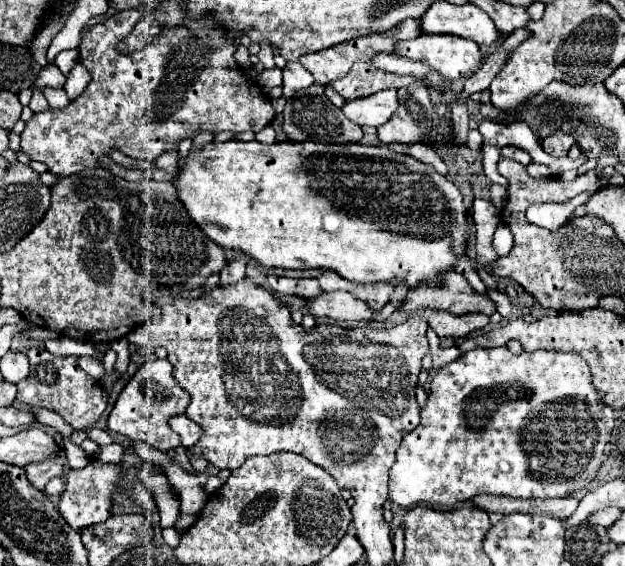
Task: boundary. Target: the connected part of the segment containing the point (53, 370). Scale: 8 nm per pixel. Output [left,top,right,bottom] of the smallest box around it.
[17,347,107,433]

